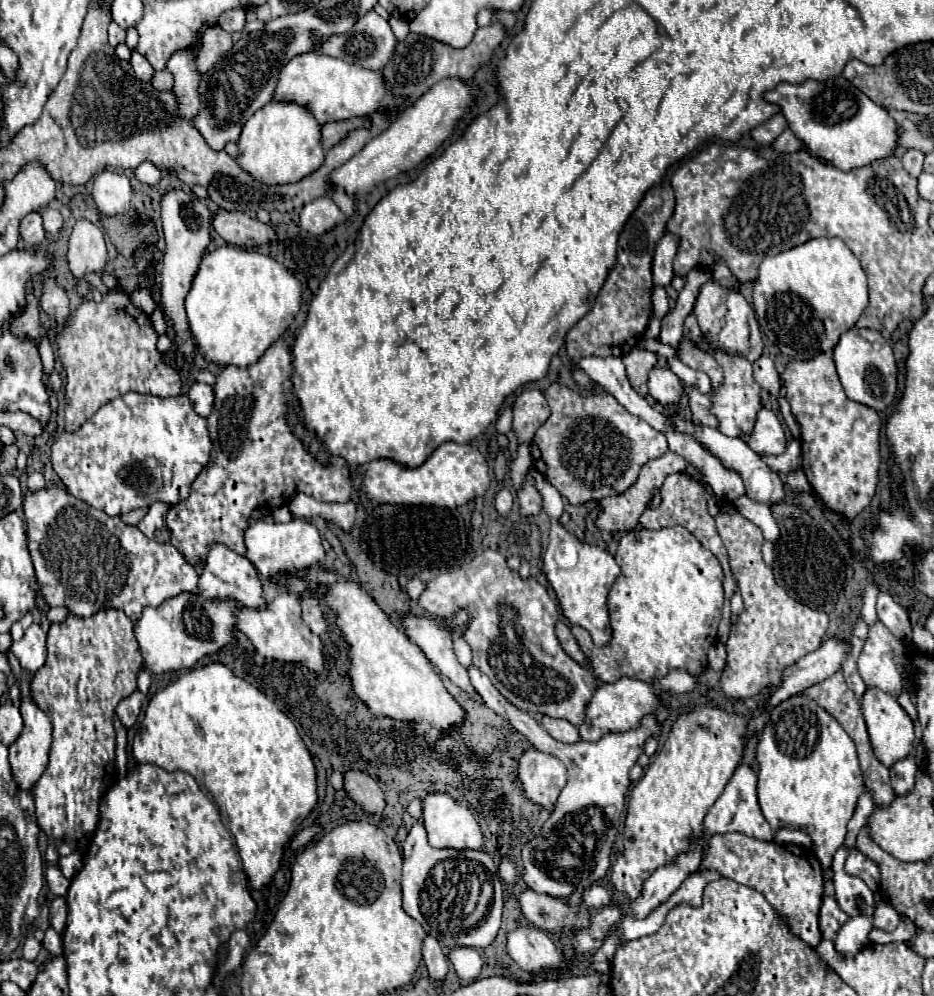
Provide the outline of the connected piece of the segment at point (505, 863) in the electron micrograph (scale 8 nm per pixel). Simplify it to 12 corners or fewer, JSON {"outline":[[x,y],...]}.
{"outline":[[508,859],[500,861],[498,873],[506,883],[514,883],[516,865]]}

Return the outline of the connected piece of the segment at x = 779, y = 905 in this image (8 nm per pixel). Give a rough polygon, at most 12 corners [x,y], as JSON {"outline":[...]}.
{"outline":[[716,835],[702,869],[760,891],[810,947],[824,873],[812,849]]}

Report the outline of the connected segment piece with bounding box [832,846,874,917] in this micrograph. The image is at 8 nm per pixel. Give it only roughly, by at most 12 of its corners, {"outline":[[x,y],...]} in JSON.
{"outline":[[850,849],[833,857],[836,901],[850,917],[872,913],[874,893],[844,863]]}

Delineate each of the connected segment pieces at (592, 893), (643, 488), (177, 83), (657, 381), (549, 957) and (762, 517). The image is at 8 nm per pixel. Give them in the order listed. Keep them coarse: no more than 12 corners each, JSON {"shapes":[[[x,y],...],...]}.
{"shapes":[[[598,885],[582,891],[582,903],[588,909],[610,903],[606,889]],[[678,453],[648,461],[626,493],[606,497],[602,531],[632,531],[666,475],[688,465]],[[198,47],[168,59],[180,115],[192,119],[200,109],[200,75],[194,71]],[[668,367],[648,373],[648,393],[660,405],[680,401],[680,379]],[[520,925],[506,937],[508,955],[526,973],[558,965],[550,935]],[[738,497],[732,505],[760,527],[768,541],[778,539],[770,505]]]}

